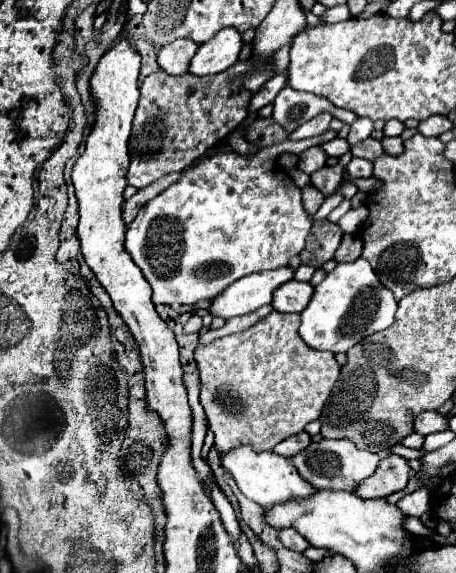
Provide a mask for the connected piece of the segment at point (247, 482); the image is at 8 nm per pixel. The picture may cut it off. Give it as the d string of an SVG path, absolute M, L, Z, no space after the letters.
M246 446L236 448L234 452L222 454L222 466L226 472L232 474L240 492L264 508L272 508L276 504L286 504L294 498L308 498L316 492L316 488L298 474L292 460L282 458L274 452L256 454L252 448L246 448Z

